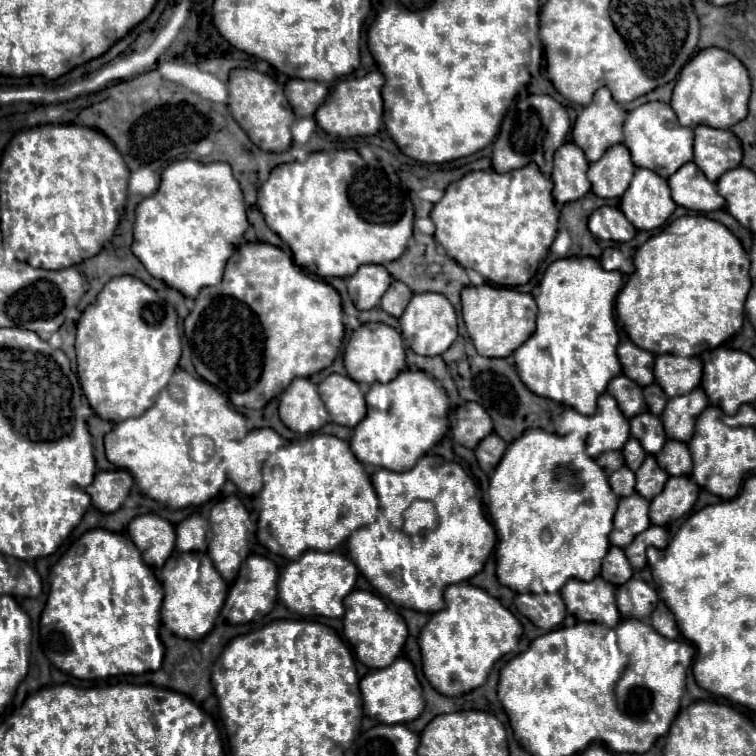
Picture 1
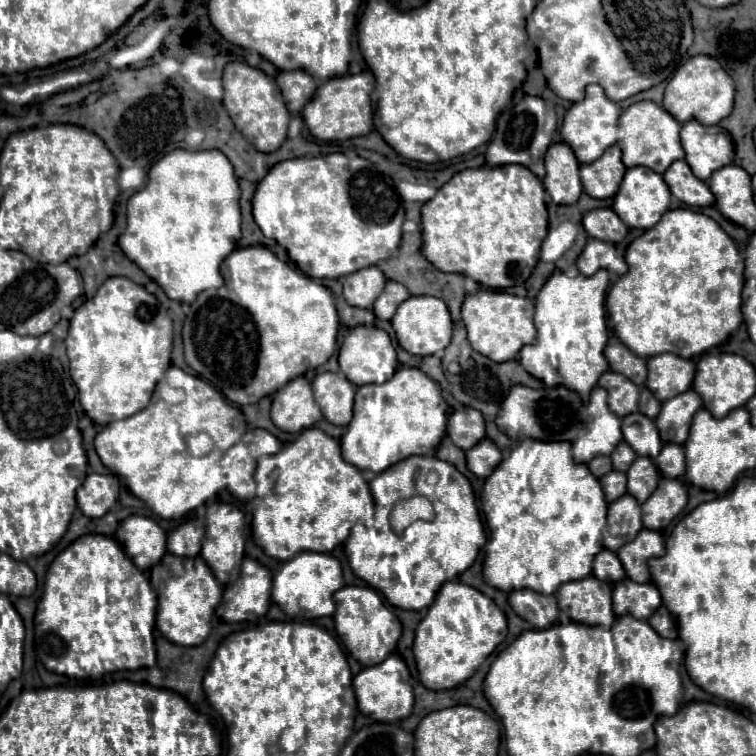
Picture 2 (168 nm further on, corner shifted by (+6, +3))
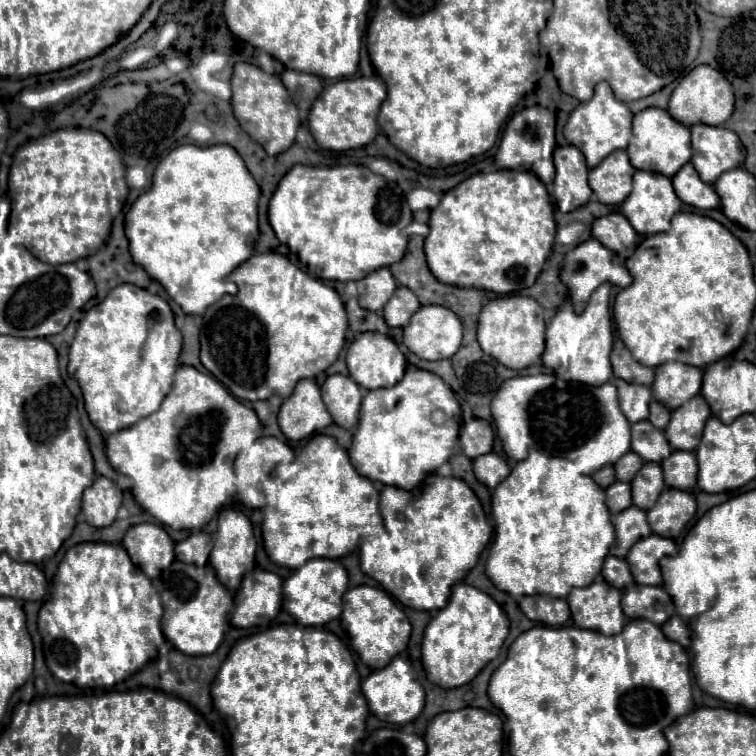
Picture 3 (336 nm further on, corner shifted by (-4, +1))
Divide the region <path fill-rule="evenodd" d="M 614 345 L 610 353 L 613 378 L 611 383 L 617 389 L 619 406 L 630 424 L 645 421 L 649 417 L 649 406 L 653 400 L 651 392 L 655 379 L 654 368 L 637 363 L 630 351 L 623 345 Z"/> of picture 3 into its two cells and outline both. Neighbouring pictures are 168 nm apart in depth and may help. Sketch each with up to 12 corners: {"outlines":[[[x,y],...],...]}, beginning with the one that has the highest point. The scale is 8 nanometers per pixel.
{"outlines":[[[625,346],[610,353],[613,378],[651,387],[654,368],[637,363]],[[612,378],[629,423],[647,420],[651,389]]]}

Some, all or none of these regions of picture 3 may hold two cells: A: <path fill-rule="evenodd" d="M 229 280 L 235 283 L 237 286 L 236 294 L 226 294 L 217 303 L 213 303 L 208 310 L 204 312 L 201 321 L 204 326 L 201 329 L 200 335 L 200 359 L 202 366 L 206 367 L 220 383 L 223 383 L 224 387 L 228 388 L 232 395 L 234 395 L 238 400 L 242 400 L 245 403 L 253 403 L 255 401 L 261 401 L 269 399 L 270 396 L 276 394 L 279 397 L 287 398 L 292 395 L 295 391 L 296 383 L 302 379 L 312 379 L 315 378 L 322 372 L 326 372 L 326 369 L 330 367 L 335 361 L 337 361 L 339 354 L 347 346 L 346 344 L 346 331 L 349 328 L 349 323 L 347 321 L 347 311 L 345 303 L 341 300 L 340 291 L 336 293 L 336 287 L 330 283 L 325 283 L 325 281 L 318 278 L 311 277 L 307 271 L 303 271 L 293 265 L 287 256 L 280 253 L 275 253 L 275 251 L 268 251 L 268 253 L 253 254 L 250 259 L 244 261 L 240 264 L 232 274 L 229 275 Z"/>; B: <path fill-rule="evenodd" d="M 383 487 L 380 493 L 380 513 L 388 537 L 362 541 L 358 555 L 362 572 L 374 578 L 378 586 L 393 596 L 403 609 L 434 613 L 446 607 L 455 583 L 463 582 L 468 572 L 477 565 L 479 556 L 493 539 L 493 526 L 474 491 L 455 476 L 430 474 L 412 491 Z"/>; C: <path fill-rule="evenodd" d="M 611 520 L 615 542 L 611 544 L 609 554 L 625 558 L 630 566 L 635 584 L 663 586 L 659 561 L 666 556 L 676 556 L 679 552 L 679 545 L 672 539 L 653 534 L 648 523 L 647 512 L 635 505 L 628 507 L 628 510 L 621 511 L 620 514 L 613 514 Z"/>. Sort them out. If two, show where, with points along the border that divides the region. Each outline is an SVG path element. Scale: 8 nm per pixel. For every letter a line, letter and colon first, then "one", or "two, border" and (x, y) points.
A: one
B: one
C: two, border (652, 534), (641, 538), (628, 551), (626, 557)

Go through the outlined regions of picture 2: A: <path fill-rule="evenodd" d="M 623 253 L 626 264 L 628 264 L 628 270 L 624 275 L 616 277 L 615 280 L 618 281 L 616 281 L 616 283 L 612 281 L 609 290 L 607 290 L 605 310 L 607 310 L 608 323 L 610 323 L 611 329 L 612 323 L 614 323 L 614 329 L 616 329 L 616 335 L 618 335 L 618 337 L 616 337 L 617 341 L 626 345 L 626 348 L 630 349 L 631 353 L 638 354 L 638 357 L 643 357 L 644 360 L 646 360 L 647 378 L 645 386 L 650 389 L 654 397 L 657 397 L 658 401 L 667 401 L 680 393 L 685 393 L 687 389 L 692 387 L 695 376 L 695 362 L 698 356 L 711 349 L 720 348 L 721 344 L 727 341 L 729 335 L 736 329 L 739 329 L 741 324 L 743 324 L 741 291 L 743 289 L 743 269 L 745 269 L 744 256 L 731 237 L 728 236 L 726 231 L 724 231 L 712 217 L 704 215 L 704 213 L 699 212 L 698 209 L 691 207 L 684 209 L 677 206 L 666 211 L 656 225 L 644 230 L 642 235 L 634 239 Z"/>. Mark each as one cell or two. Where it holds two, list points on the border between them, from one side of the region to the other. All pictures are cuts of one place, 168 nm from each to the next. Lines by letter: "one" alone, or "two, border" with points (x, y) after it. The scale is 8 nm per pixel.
A: two, border (647, 360), (654, 354), (673, 352), (695, 361)

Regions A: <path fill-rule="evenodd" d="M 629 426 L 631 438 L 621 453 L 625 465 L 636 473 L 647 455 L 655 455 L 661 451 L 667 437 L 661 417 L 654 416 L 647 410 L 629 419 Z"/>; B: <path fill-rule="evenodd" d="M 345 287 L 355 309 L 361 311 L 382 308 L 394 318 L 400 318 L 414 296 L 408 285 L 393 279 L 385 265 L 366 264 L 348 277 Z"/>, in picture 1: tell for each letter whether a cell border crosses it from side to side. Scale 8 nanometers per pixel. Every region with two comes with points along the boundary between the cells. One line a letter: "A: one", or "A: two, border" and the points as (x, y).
A: two, border (631, 437), (633, 436), (639, 442), (647, 454)
B: two, border (393, 279), (381, 296), (379, 306)

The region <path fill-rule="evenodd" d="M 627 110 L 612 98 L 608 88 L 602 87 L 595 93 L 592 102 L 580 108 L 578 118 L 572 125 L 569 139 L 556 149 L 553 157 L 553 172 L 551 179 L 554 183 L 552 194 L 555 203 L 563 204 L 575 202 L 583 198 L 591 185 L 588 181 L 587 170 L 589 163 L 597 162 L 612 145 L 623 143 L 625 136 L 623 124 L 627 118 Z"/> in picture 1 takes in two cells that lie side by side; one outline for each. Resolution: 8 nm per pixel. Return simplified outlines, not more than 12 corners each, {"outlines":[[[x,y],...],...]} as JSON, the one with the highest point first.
{"outlines":[[[608,88],[580,108],[569,140],[597,162],[623,143],[627,110]],[[568,139],[556,149],[551,179],[558,207],[591,191],[587,157]]]}

